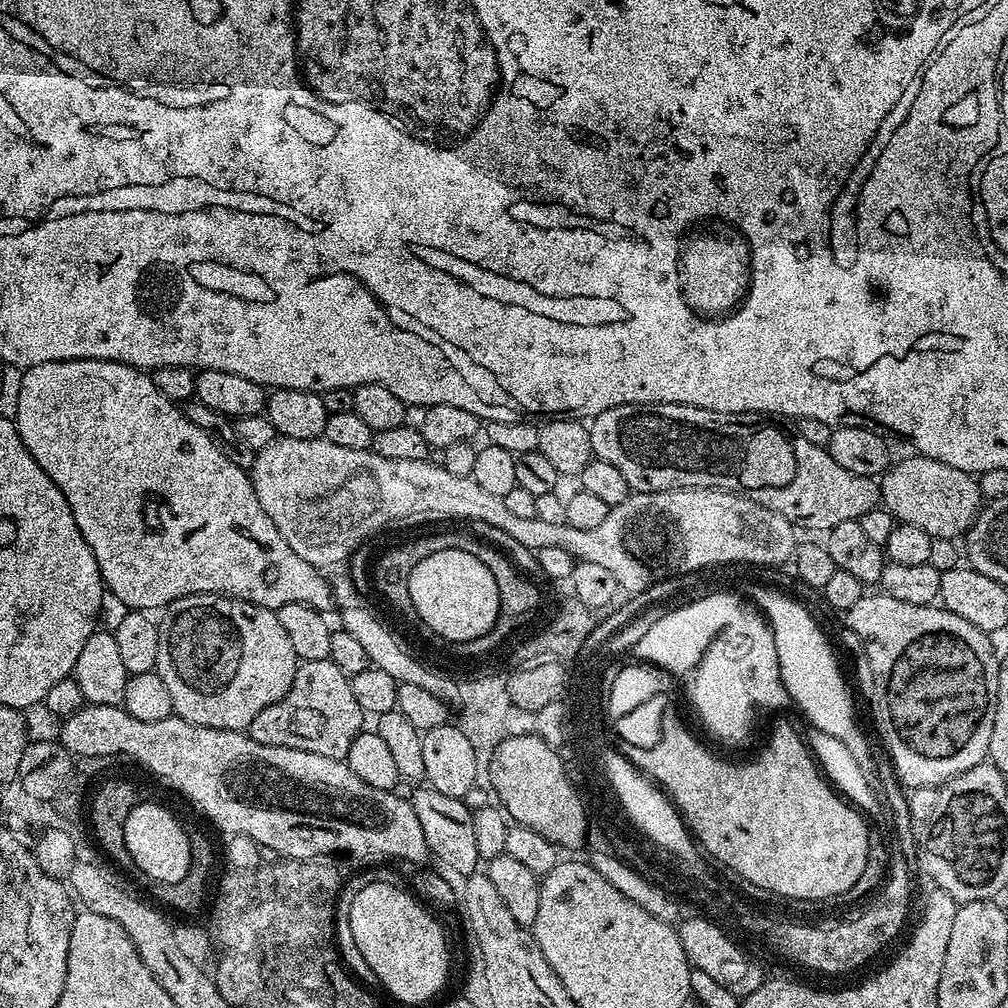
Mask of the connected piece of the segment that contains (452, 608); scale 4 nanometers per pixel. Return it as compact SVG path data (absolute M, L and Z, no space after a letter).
M438 550L432 552L430 558L422 558L422 562L410 570L408 585L416 620L424 623L434 635L449 640L449 645L488 636L496 619L501 619L498 582L494 582L494 574L490 574L488 565L478 562L478 558L466 550Z

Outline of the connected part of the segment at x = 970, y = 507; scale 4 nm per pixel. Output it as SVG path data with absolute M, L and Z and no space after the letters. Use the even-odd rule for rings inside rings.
M911 454L905 460L891 465L879 477L883 507L887 508L897 521L926 530L934 538L956 540L963 537L972 527L977 512L982 507L982 495L975 475L954 470L946 462L934 462L919 454Z

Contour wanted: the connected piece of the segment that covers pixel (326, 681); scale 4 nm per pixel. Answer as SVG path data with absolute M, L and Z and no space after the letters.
M305 660L297 663L294 682L278 702L266 706L246 729L255 744L282 746L344 760L350 742L365 727L366 714L354 699L351 679L332 660Z

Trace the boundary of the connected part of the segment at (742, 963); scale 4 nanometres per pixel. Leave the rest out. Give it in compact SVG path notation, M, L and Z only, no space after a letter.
M685 915L679 921L678 931L682 950L686 950L686 958L693 968L702 970L709 978L714 978L718 986L730 990L737 998L743 998L754 994L758 986L762 986L766 979L766 972L763 967L751 955L741 950L736 945L733 937L715 919L707 920L704 916Z

